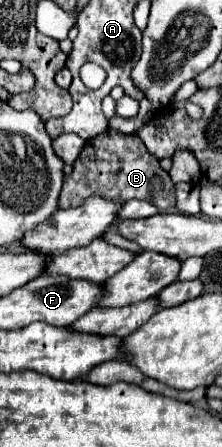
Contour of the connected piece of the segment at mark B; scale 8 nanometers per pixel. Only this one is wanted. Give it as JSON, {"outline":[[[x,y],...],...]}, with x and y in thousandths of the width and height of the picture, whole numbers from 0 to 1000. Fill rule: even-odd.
{"outline":[[[482,289],[383,320],[365,347],[329,365],[329,387],[293,396],[275,418],[266,468],[365,463],[365,454],[419,436],[509,445],[518,454],[635,445],[689,454],[716,472],[779,472],[788,463],[779,409],[761,387],[725,378],[716,356],[671,347],[653,320],[635,320],[617,302],[563,302],[518,289]]]}

